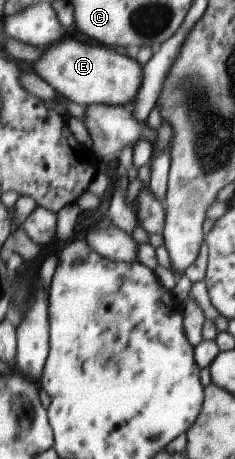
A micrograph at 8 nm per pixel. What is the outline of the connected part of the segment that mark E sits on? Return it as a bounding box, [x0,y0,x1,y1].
[29,38,145,107]

